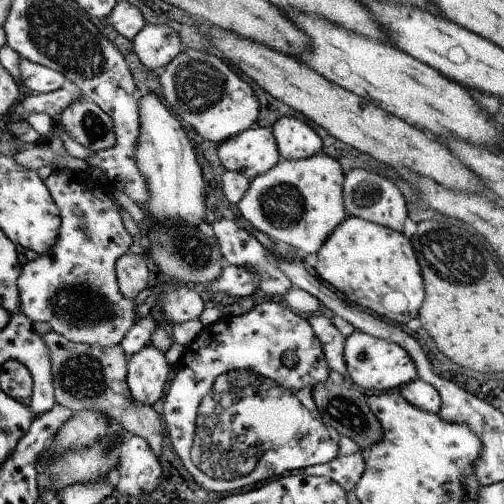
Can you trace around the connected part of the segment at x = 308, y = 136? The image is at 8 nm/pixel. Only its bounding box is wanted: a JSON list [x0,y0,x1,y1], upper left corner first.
[271,116,322,160]

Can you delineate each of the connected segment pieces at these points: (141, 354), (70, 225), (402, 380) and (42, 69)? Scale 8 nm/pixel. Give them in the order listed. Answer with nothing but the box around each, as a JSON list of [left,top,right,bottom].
[[127,344,171,406],[17,170,136,347],[344,330,417,392],[20,58,66,93]]

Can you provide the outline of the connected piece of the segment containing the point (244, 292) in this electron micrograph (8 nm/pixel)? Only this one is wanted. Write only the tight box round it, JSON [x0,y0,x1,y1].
[208,263,260,298]

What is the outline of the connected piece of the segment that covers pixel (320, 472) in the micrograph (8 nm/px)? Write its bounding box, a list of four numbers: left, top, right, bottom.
[305,452,365,491]

